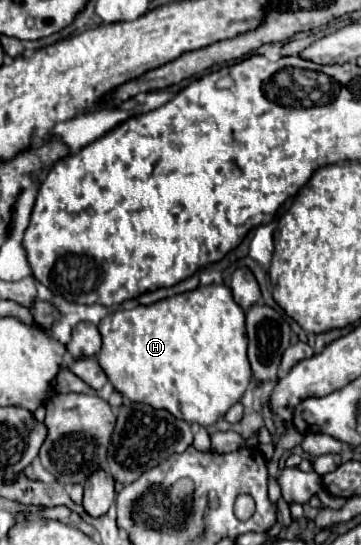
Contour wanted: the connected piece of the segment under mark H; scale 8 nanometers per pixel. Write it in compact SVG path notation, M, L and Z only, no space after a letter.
M199 285L193 291L155 301L151 305L117 309L101 319L99 333L103 337L103 347L97 355L97 361L115 389L129 401L165 409L187 423L199 423L203 427L213 425L243 397L251 381L245 343L245 313L235 303L231 289L225 285Z

